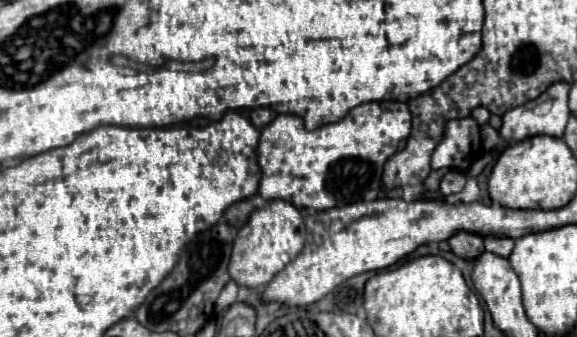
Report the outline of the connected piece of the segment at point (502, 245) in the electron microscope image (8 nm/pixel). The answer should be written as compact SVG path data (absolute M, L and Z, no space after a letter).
M488 237L488 239L484 239L484 247L486 247L486 251L506 259L506 257L510 257L510 253L514 249L514 239L494 239L494 237Z

